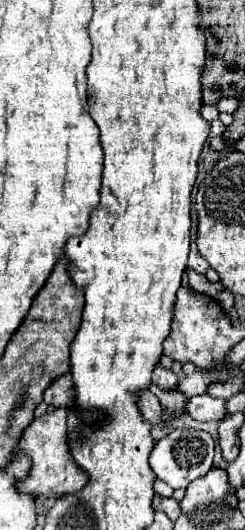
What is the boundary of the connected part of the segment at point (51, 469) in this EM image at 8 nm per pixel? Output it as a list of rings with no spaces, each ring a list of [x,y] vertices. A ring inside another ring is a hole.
[[[72,406],[57,407],[51,415],[45,413],[25,429],[23,439],[19,441],[19,447],[17,447],[17,455],[29,455],[33,461],[33,467],[29,477],[17,485],[21,493],[35,493],[37,497],[49,497],[49,495],[59,497],[67,493],[77,493],[89,481],[89,475],[73,461],[69,453],[67,415],[72,409],[74,409]]]

